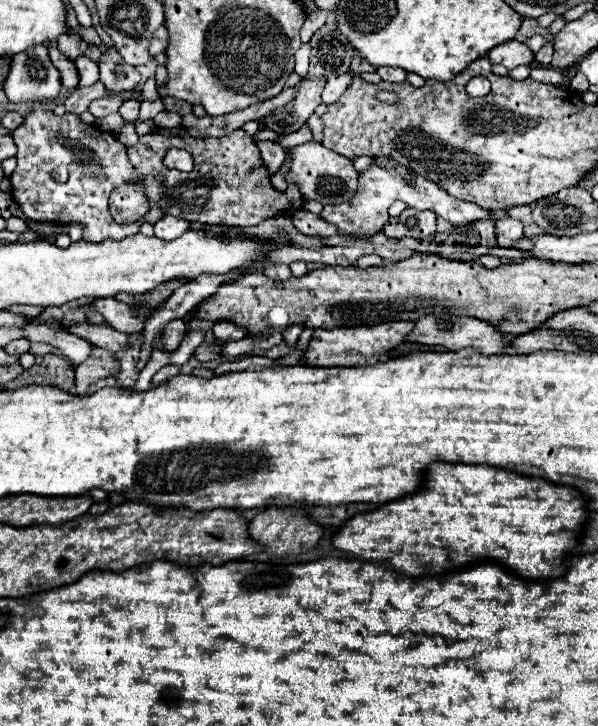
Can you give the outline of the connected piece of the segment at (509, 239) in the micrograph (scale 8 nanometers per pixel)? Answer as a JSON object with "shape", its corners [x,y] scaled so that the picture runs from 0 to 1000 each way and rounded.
{"shape":[[[834,298],[828,309],[831,309],[831,333],[841,342],[861,336],[861,331],[875,325],[875,309],[855,298]]]}

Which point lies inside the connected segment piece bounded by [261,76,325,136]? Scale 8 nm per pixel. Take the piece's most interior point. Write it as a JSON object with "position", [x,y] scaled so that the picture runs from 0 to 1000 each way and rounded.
{"position":[477,165]}

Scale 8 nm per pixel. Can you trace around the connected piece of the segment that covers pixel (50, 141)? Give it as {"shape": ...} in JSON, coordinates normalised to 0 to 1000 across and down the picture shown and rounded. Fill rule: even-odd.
{"shape":[[[55,152],[18,187],[28,201],[28,231],[15,242],[22,256],[18,267],[45,300],[59,306],[132,309],[139,314],[139,331],[176,333],[222,325],[239,306],[259,309],[273,298],[266,287],[269,248],[266,242],[246,242],[239,256],[253,275],[253,289],[222,309],[196,309],[186,300],[179,281],[186,262],[229,245],[212,218],[212,204],[186,182],[139,171],[125,157],[92,160],[82,152]],[[99,229],[112,231],[115,242],[109,251],[92,248],[92,231]]]}

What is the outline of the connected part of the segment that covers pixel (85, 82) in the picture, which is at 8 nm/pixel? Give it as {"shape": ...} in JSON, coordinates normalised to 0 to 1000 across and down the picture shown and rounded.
{"shape":[[[132,77],[132,83],[125,83],[125,91],[132,96],[132,121],[142,121],[142,118],[152,118],[166,110],[166,91],[162,85],[156,85],[152,80],[145,77]]]}

